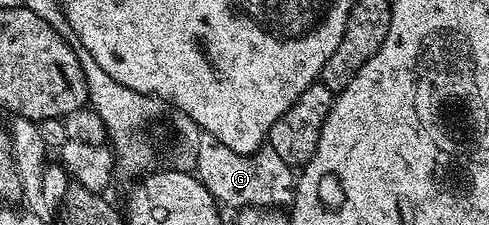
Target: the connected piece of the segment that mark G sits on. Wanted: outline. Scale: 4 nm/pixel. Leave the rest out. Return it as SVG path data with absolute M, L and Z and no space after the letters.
M204 132L199 139L195 175L201 185L225 206L242 208L282 208L292 204L296 176L292 166L283 161L266 143L253 154L243 154L220 143L211 133Z

